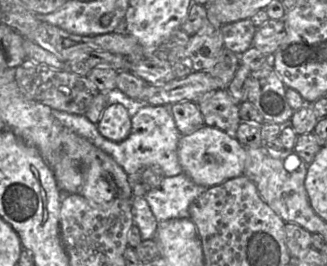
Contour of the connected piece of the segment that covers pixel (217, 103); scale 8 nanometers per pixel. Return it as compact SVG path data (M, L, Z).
M227 89L208 92L196 103L203 115L204 125L235 135L241 123L240 105L235 103Z

